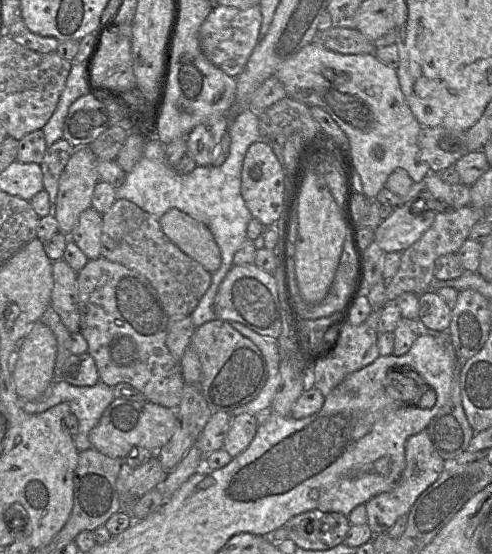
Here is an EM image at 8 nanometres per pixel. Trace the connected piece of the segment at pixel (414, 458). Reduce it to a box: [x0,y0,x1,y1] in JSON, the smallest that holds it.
[365,430,445,535]

